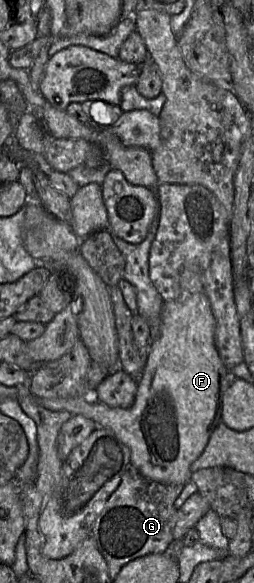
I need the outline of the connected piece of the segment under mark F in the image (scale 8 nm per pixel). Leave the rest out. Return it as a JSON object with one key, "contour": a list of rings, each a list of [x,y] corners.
{"contour":[[[188,265],[184,267],[181,276],[180,276],[180,287],[181,287],[181,295],[173,301],[164,301],[162,309],[161,309],[161,332],[160,336],[153,342],[150,343],[150,347],[148,350],[148,356],[146,360],[146,364],[141,375],[138,377],[138,387],[135,396],[135,400],[132,406],[128,408],[122,407],[108,407],[103,403],[96,400],[94,394],[81,396],[81,397],[71,397],[71,398],[44,398],[36,396],[36,402],[53,411],[58,410],[66,410],[71,414],[71,418],[73,415],[83,415],[92,419],[97,427],[102,427],[106,429],[112,430],[117,437],[130,449],[131,456],[130,462],[131,465],[134,466],[139,473],[147,479],[162,482],[166,484],[183,484],[185,485],[190,481],[192,471],[190,469],[191,464],[202,454],[209,438],[216,428],[216,426],[221,422],[222,416],[222,405],[223,405],[223,395],[228,387],[232,384],[233,380],[236,378],[230,370],[228,370],[221,358],[219,356],[218,350],[215,345],[214,333],[215,333],[215,318],[213,316],[209,299],[204,291],[201,276],[199,273],[199,269],[195,265]]]}

